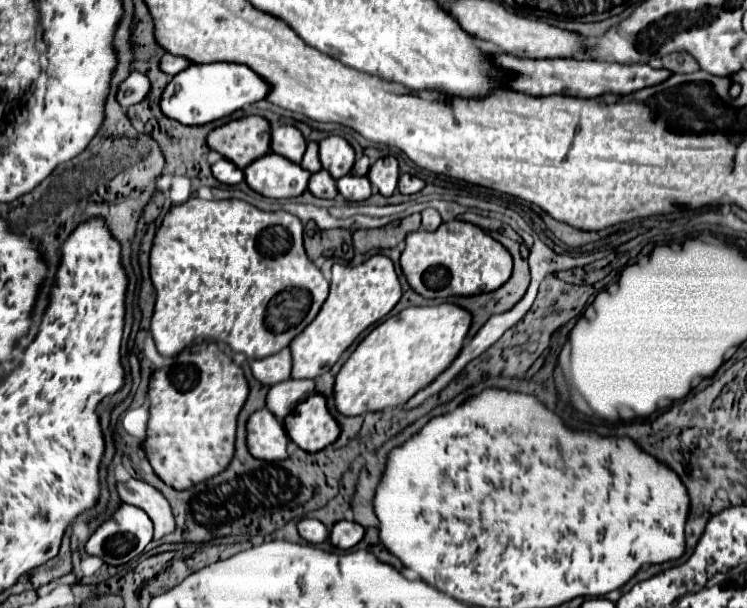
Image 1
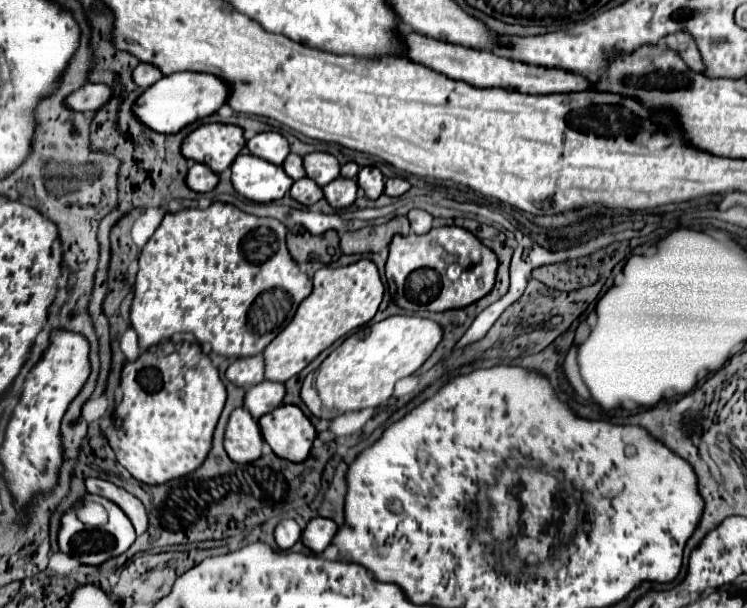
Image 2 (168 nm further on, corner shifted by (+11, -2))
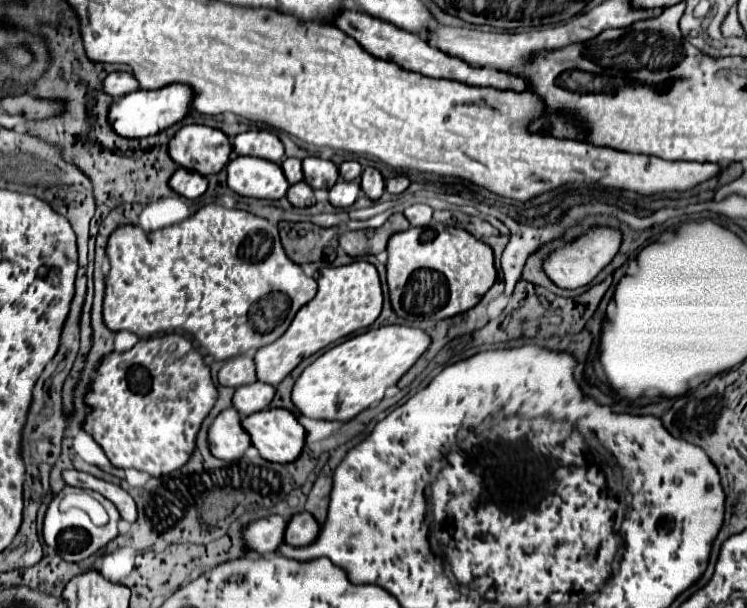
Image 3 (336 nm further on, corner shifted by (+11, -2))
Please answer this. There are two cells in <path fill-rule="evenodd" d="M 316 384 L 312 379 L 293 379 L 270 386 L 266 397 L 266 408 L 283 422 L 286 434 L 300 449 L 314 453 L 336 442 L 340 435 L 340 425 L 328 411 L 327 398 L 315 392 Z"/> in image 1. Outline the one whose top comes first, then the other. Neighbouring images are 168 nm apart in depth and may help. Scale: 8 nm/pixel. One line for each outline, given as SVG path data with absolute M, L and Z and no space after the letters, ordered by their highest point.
M293 379L282 381L270 386L266 397L266 408L283 422L292 410L297 408L307 397L316 390L315 380Z
M315 392L284 419L286 434L300 449L309 453L333 445L340 435L340 425L328 410L325 395Z

